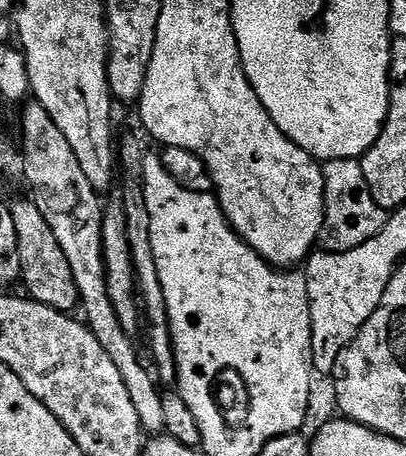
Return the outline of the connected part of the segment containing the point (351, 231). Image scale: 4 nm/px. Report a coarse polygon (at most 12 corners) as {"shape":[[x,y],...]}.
{"shape":[[362,160],[322,162],[318,248],[353,251],[385,227]]}

